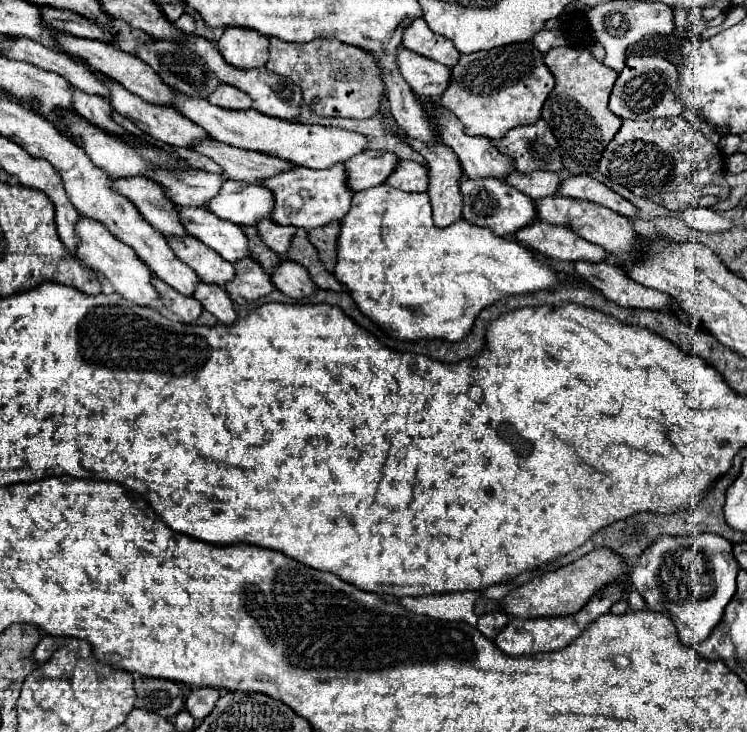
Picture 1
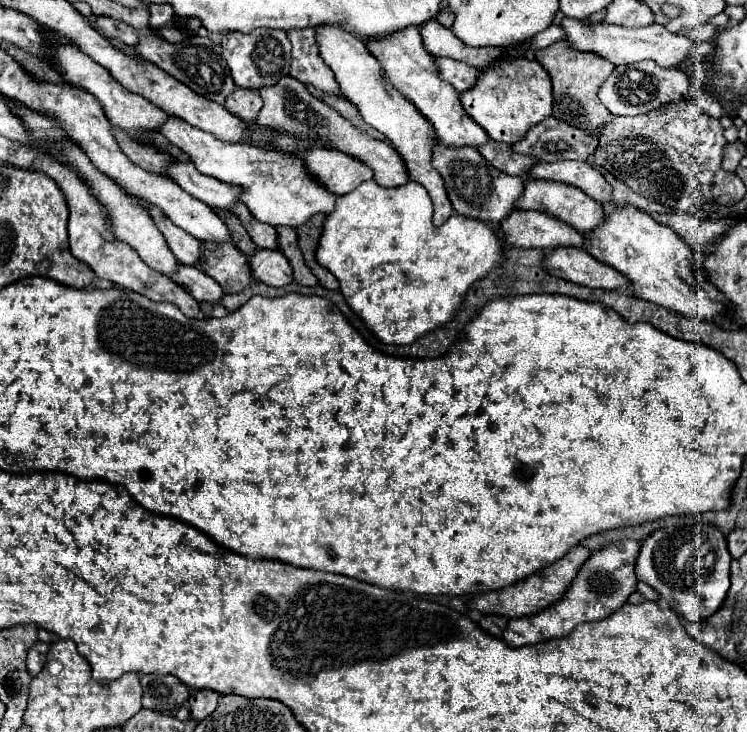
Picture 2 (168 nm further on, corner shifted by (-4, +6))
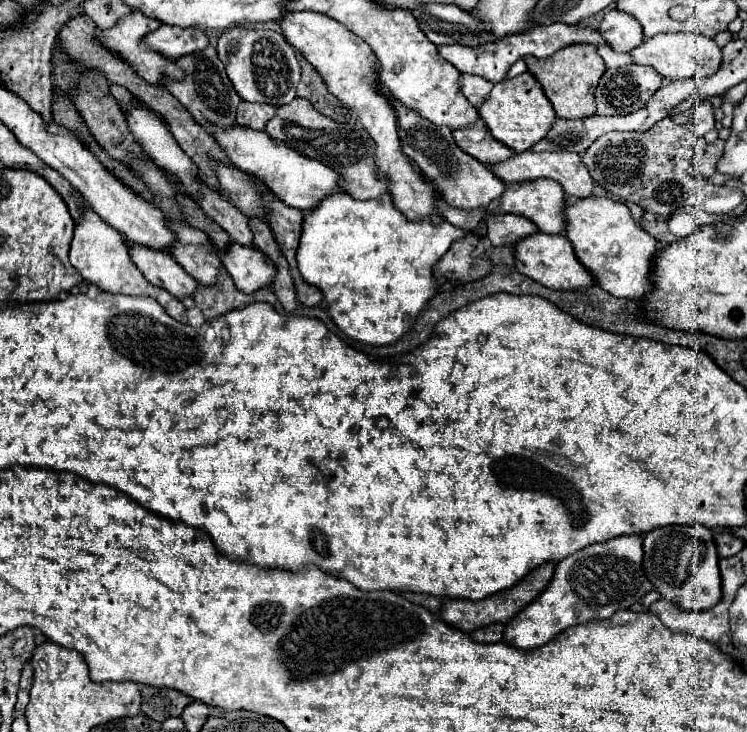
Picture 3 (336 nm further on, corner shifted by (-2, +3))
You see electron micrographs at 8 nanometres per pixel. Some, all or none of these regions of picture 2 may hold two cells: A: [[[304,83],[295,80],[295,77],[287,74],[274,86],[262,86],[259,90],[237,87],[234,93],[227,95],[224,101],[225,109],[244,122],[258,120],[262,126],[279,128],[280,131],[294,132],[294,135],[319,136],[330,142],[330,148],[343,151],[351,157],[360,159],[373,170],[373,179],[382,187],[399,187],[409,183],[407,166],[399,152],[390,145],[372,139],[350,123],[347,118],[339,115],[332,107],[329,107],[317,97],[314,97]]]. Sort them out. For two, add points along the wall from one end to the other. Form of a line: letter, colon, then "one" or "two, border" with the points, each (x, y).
A: two, border (258, 90), (257, 92), (262, 104), (258, 111), (257, 119)

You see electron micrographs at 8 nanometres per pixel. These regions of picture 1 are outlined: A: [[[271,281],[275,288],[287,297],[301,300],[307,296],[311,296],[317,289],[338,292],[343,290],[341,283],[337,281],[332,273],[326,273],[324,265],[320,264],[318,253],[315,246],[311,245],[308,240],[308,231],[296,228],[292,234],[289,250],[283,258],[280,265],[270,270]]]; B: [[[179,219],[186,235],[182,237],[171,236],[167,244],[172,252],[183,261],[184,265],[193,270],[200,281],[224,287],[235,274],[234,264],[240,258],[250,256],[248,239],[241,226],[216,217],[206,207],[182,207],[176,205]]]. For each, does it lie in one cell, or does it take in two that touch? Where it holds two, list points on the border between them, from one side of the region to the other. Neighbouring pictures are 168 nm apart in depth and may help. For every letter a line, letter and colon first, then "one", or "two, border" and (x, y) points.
A: two, border (284, 258), (300, 264), (310, 280), (318, 288)
B: two, border (187, 234), (198, 238), (225, 260), (234, 263)

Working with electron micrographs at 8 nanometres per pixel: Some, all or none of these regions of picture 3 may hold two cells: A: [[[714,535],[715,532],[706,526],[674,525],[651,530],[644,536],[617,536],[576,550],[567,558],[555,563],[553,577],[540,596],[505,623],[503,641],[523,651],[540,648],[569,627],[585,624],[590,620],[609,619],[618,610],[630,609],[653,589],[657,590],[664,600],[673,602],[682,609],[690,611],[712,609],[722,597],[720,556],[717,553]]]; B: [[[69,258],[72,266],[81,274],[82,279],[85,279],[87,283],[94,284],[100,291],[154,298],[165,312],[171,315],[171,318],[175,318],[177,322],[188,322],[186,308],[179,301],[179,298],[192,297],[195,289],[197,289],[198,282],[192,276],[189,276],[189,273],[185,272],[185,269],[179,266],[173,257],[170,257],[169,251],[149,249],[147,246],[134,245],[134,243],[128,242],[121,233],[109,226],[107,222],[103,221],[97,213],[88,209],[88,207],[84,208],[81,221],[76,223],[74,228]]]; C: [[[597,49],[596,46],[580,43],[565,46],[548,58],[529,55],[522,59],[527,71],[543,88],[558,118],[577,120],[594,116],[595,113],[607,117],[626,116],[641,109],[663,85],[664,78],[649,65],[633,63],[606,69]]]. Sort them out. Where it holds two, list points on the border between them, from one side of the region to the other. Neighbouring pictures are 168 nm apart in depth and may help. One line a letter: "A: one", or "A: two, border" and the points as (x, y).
A: two, border (643, 536), (642, 570), (654, 588)
B: two, border (127, 240), (125, 244), (130, 260), (138, 271), (150, 283), (166, 289), (178, 299)
C: two, border (606, 69), (600, 76), (593, 92), (596, 112)

